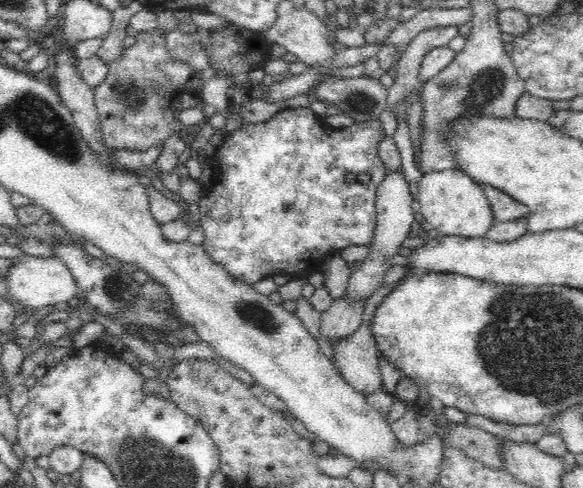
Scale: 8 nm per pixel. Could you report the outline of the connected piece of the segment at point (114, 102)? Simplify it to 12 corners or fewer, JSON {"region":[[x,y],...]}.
{"region":[[156,29],[94,87],[104,145],[145,151],[193,128],[203,71]]}

